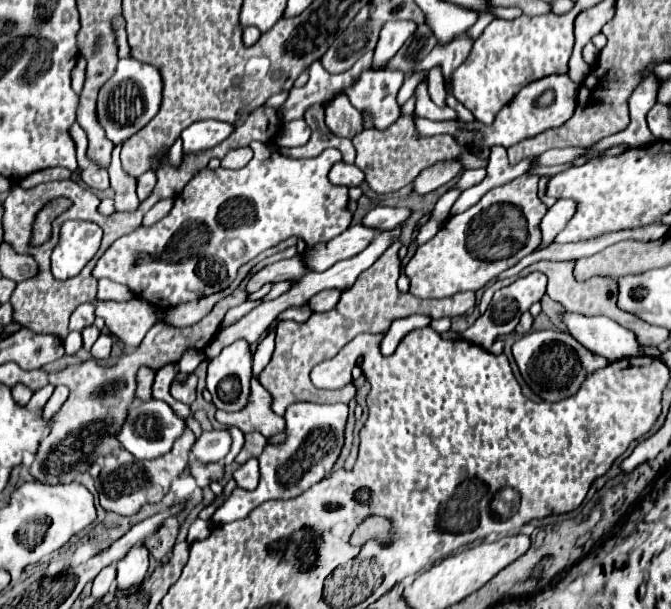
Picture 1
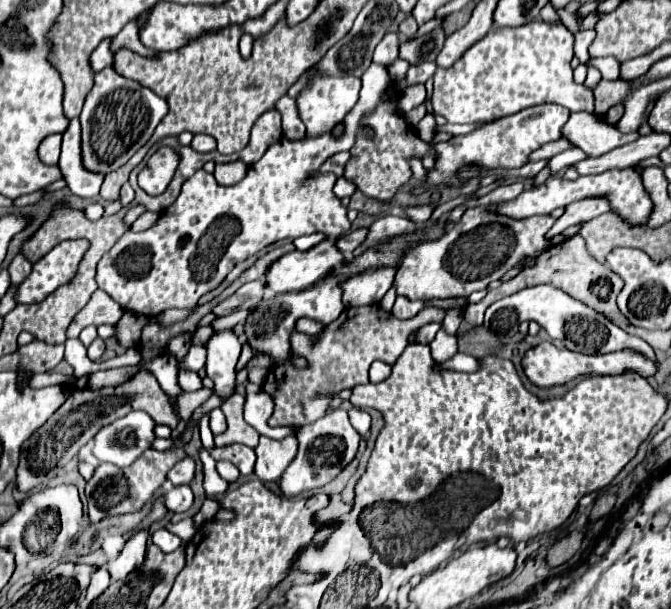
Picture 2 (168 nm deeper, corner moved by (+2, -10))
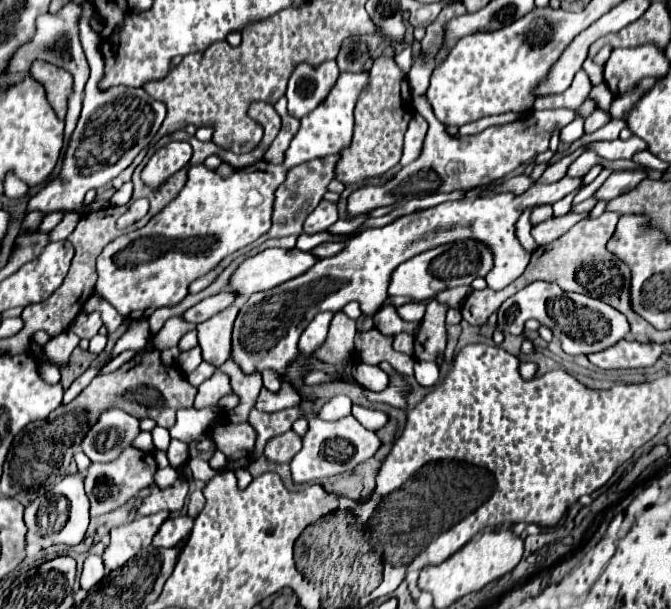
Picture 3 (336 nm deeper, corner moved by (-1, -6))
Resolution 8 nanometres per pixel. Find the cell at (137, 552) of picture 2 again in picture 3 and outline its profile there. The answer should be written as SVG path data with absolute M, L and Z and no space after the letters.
M160 511L148 517L138 517L126 525L120 525L110 531L110 545L104 549L104 567L106 571L114 571L122 567L138 549L148 547L158 533L160 525L168 519L168 511Z

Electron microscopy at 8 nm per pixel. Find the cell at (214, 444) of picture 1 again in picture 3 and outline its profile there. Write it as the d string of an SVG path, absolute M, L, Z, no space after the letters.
M172 467L158 469L158 471L154 473L154 485L160 487L160 489L166 489L166 487L174 485L176 477L178 477L178 473L176 473L176 469L172 469Z

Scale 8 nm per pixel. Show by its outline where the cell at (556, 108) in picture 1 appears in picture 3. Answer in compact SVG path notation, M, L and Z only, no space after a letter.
M425 95L413 96L411 105L415 113L422 115L428 122L428 135L424 139L418 159L402 167L390 181L384 185L362 185L348 197L348 219L358 215L368 215L378 207L404 203L412 197L424 197L434 193L452 193L456 189L474 189L478 185L486 187L492 181L498 181L510 175L514 169L534 159L536 155L548 151L550 133L556 127L566 127L572 123L578 113L572 109L554 109L554 111L534 111L528 119L520 119L502 127L488 127L486 131L470 137L452 137L444 131L442 123L436 119Z

